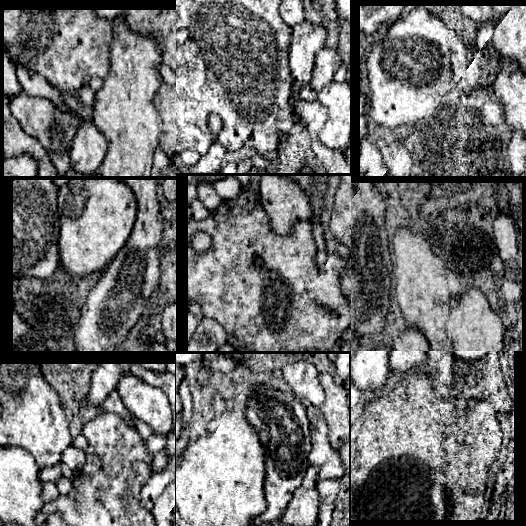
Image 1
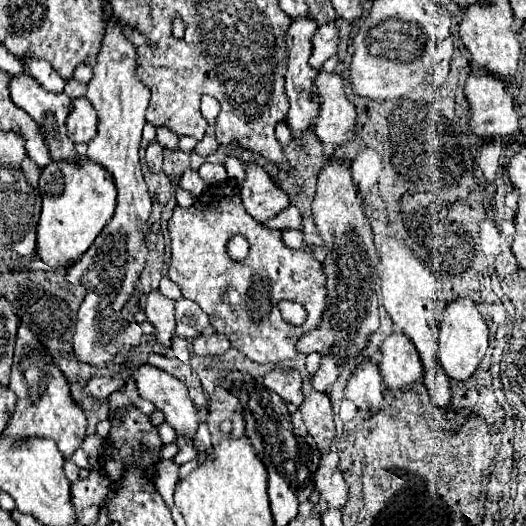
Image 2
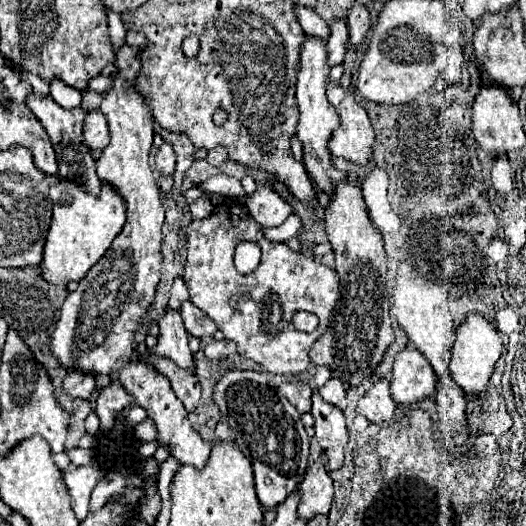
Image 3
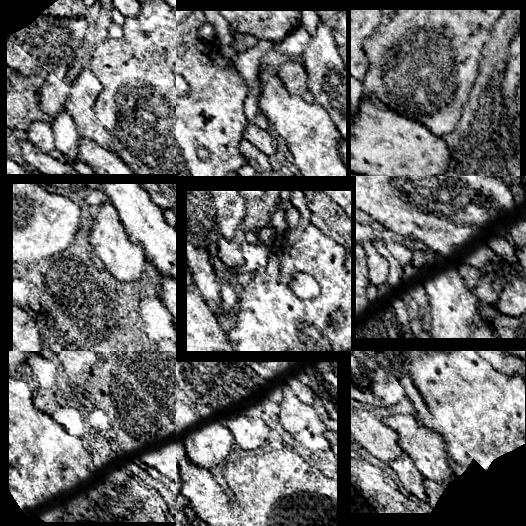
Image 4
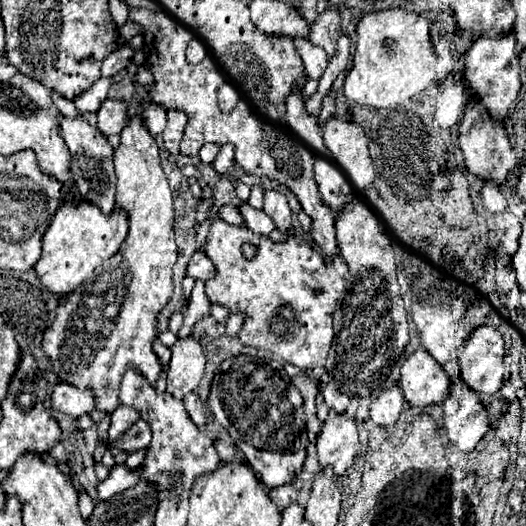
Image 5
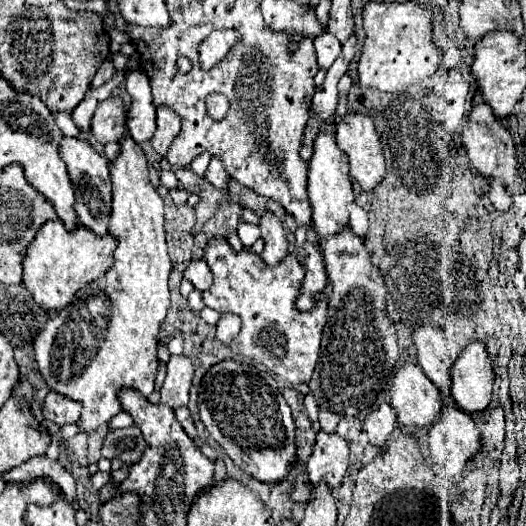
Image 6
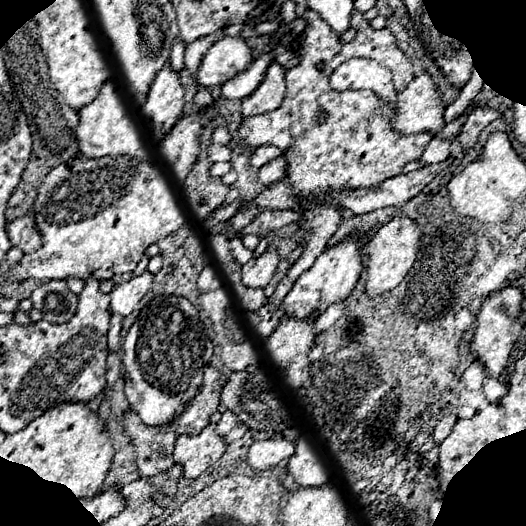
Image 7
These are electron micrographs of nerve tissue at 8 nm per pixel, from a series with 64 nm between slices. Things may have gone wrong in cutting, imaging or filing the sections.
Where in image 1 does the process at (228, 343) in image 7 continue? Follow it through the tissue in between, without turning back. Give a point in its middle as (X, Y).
(271, 312)

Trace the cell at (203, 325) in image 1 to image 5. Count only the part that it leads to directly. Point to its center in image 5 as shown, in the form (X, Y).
(200, 306)

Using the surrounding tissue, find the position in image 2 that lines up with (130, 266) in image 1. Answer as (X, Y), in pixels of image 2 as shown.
(112, 244)

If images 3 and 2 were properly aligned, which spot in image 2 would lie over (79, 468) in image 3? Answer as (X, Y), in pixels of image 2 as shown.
(91, 475)

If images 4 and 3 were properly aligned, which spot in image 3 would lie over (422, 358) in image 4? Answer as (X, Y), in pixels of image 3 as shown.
(227, 459)

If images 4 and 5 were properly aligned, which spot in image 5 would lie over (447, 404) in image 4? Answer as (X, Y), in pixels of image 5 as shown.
(246, 500)

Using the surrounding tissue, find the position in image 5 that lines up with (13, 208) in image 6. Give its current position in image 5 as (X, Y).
(21, 199)

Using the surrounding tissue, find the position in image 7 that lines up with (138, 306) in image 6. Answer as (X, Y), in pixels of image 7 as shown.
(162, 204)

